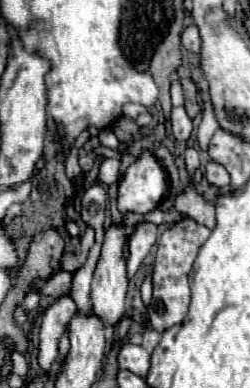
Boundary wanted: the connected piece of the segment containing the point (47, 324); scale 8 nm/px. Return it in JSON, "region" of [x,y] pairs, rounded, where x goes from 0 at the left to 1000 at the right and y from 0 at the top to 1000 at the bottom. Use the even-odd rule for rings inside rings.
{"region":[[[280,753],[248,758],[176,809],[168,835],[160,835],[160,912],[152,912],[152,938],[168,954],[200,954],[200,938],[216,933],[232,912],[232,876],[248,856],[272,840],[280,809],[296,809],[304,778],[288,773]]]}

